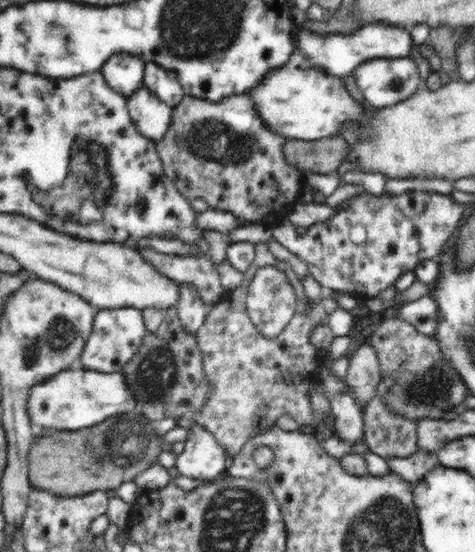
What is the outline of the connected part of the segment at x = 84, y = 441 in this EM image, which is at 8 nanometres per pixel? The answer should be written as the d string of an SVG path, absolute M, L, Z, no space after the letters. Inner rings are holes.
M125 412L104 421L106 423L81 431L54 431L48 436L34 436L27 452L30 485L60 496L82 496L96 491L96 487L113 489L114 492L120 481L131 481L137 473L154 464L160 453L164 453L164 438L158 437L153 421L143 415Z

